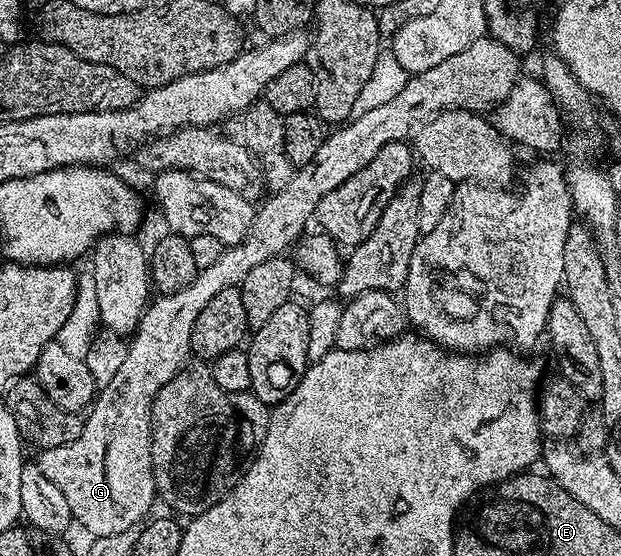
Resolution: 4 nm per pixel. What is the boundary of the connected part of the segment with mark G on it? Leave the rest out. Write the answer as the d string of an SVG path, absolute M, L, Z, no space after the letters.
M485 35L481 39L469 43L469 47L465 47L465 51L457 51L457 55L449 55L449 59L437 63L437 67L429 67L429 71L421 71L408 76L401 91L397 95L393 95L393 99L381 103L381 107L373 107L369 111L365 111L365 115L340 124L336 128L339 129L336 133L328 132L324 136L321 147L317 147L317 155L313 155L313 159L309 159L309 163L298 166L293 179L289 179L289 184L281 187L281 191L271 193L256 208L255 218L249 227L246 239L238 241L236 245L226 246L221 259L217 259L217 263L213 263L209 267L200 269L197 279L193 279L193 283L189 283L189 287L184 287L181 291L156 296L156 301L154 298L148 304L143 311L142 319L139 320L138 327L134 333L130 334L127 341L125 363L121 363L117 375L113 375L113 379L109 379L98 390L97 396L86 414L81 435L77 439L73 439L73 443L65 443L61 447L42 450L37 457L41 475L45 475L45 479L51 480L59 488L61 495L65 495L65 500L69 502L72 518L78 524L80 521L91 532L92 538L117 535L126 529L136 528L148 516L146 513L150 511L151 504L156 504L155 480L151 470L151 404L157 391L161 391L161 387L165 387L165 383L169 383L169 379L173 379L173 375L177 375L180 369L188 364L189 358L192 356L193 323L197 323L197 315L201 315L205 303L209 303L209 299L213 299L213 295L225 291L225 287L242 285L245 275L249 275L249 271L253 271L253 267L265 263L265 259L273 259L286 254L292 245L304 236L305 230L308 228L308 226L306 227L307 221L309 225L314 218L317 203L321 203L321 199L325 199L325 195L329 195L329 191L341 187L341 183L345 183L345 179L357 175L357 171L361 171L361 167L365 167L365 163L369 163L369 159L373 159L373 155L377 155L377 151L381 151L381 147L394 141L407 141L424 121L431 120L435 114L443 112L446 108L468 109L470 113L476 115L483 115L494 110L496 105L506 99L509 91L513 91L516 81L520 80L519 61L521 61L520 54L514 53L494 37Z

